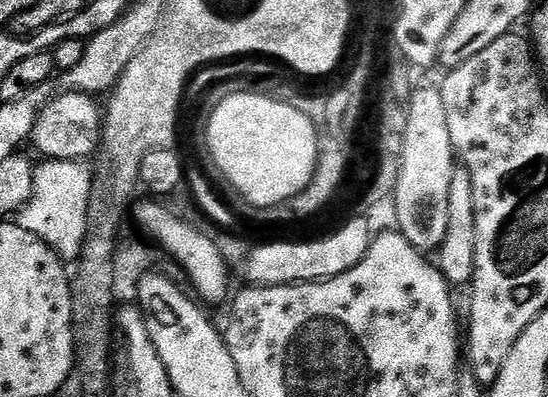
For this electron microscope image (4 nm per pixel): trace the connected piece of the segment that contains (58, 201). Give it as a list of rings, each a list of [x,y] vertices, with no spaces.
[[[42,160],[34,167],[34,183],[32,184],[32,196],[23,210],[19,210],[16,221],[20,228],[40,236],[54,249],[59,258],[63,260],[76,260],[82,255],[84,236],[88,228],[88,200],[92,192],[92,180],[94,171],[85,161],[69,162],[68,160]]]

